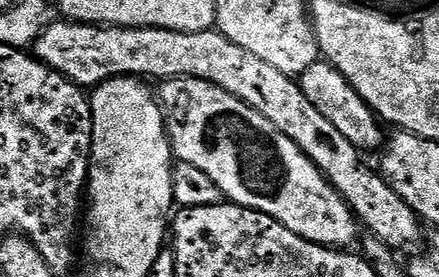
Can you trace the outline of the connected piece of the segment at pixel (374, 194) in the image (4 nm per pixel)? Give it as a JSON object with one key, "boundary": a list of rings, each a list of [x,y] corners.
{"boundary":[[[67,19],[53,20],[45,29],[44,34],[36,41],[34,46],[34,56],[36,60],[41,61],[43,65],[48,66],[53,73],[60,73],[64,77],[68,77],[74,84],[81,87],[95,87],[101,85],[104,81],[112,81],[115,77],[134,77],[137,79],[149,79],[148,77],[160,77],[159,79],[175,79],[177,77],[193,77],[194,79],[202,79],[206,83],[214,83],[218,87],[222,87],[222,91],[230,91],[230,95],[234,95],[238,99],[242,99],[242,103],[246,103],[250,107],[254,107],[254,111],[258,111],[258,115],[262,115],[266,119],[270,119],[270,123],[274,123],[274,127],[278,127],[278,131],[282,131],[282,135],[286,135],[286,139],[291,141],[299,147],[300,150],[308,156],[308,158],[319,167],[320,172],[327,177],[328,181],[339,191],[346,204],[350,206],[353,213],[356,215],[356,220],[361,226],[366,225],[371,236],[375,240],[382,242],[393,251],[404,249],[407,245],[412,245],[420,237],[420,225],[422,226],[422,219],[417,215],[405,201],[398,195],[398,191],[394,191],[388,186],[387,181],[375,168],[372,169],[368,165],[364,165],[361,150],[354,147],[354,143],[350,143],[350,139],[346,139],[346,135],[342,135],[342,131],[338,131],[338,127],[334,127],[334,123],[330,123],[330,119],[326,119],[326,115],[322,115],[322,111],[318,111],[318,107],[314,107],[314,103],[310,103],[310,99],[306,99],[306,95],[302,95],[302,87],[299,80],[295,77],[287,77],[282,75],[282,71],[278,71],[278,67],[270,67],[270,63],[258,59],[258,55],[252,54],[251,51],[246,51],[246,47],[238,47],[238,43],[234,43],[228,38],[225,33],[217,31],[215,28],[207,29],[201,33],[182,33],[180,31],[170,31],[169,29],[122,29],[119,27],[105,27],[103,25],[86,25],[69,21]]]}

